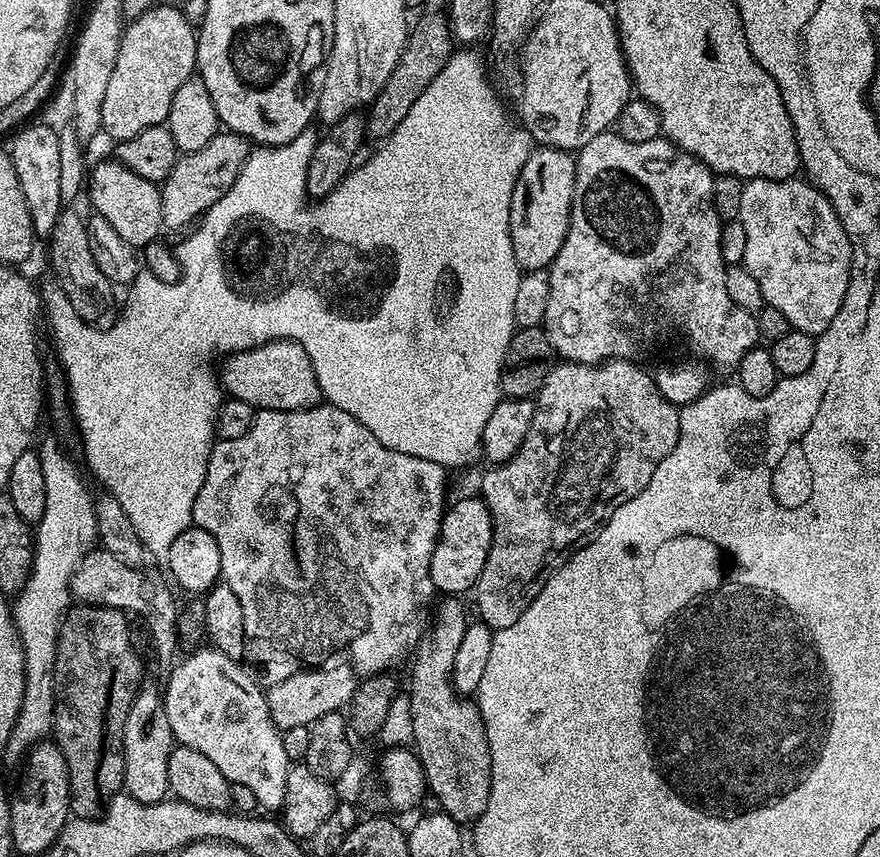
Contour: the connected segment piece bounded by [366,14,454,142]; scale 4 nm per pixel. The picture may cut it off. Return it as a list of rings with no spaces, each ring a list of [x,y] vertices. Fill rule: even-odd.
[[[436,14],[427,18],[429,20],[422,21],[417,28],[415,25],[409,31],[402,58],[398,58],[398,66],[394,66],[394,74],[386,78],[386,86],[367,109],[366,132],[371,139],[373,136],[376,142],[383,142],[390,134],[394,134],[398,122],[402,122],[402,118],[410,114],[410,106],[414,106],[414,102],[418,102],[418,98],[435,85],[435,76],[450,63],[454,55],[454,44],[450,39],[447,19]]]

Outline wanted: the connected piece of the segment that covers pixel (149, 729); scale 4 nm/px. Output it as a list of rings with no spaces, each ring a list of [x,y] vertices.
[[[148,682],[141,683],[134,702],[130,702],[130,714],[126,714],[122,746],[124,747],[122,755],[123,791],[143,804],[153,804],[165,799],[169,795],[166,766],[174,747],[174,737],[170,730],[170,718],[166,718],[162,692],[159,687],[155,688]]]

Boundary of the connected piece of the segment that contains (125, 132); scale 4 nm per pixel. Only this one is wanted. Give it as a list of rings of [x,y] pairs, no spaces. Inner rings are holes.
[[[161,2],[135,17],[123,29],[121,44],[118,46],[117,62],[111,71],[110,82],[106,85],[103,97],[101,124],[103,135],[108,135],[112,142],[134,138],[142,134],[148,127],[163,125],[170,114],[170,102],[174,102],[174,94],[182,82],[186,82],[197,71],[196,37],[197,29],[184,16],[179,7],[164,5]]]

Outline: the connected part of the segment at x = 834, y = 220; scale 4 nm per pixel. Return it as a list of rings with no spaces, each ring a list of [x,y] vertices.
[[[804,178],[748,180],[742,190],[740,221],[742,230],[746,230],[743,265],[754,274],[754,278],[758,278],[765,305],[786,314],[795,331],[819,336],[830,322],[834,322],[842,298],[846,298],[852,273],[852,243],[832,203],[815,184]]]

